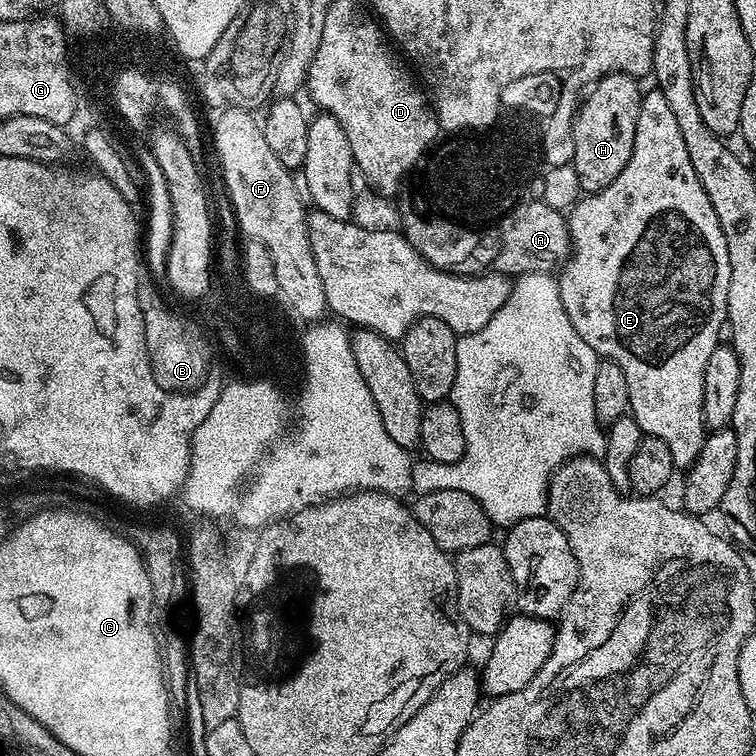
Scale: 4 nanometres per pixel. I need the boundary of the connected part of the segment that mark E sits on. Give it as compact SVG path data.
M658 90L645 91L640 97L638 122L634 150L630 154L630 162L626 162L626 170L610 182L600 192L581 195L567 213L568 239L570 255L558 272L558 283L562 294L562 306L566 306L566 318L570 318L570 326L578 330L578 338L596 352L597 357L618 362L622 374L626 374L626 383L630 385L630 415L636 420L643 435L656 436L668 444L673 463L680 470L687 470L698 458L704 445L706 429L702 418L702 378L706 378L706 361L714 354L716 345L721 343L720 329L725 327L728 319L728 295L730 294L730 250L726 250L726 234L718 222L718 214L698 178L694 174L694 162L690 162L690 153L686 150L686 141L682 139L682 130L674 118L666 97Z

